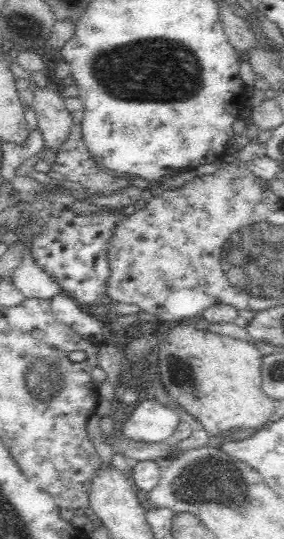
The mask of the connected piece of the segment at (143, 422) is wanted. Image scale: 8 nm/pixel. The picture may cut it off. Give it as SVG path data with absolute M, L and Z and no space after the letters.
M140 399L120 423L118 432L138 442L165 442L174 433L180 420L175 409L159 402Z

